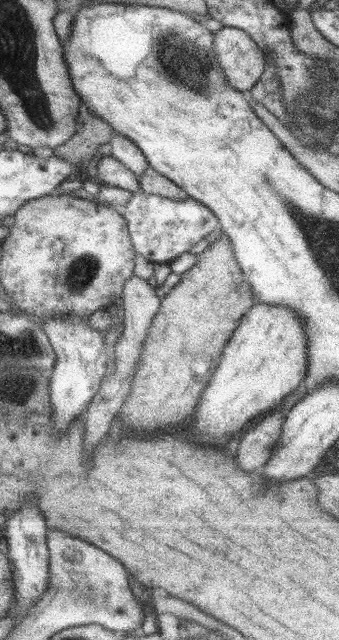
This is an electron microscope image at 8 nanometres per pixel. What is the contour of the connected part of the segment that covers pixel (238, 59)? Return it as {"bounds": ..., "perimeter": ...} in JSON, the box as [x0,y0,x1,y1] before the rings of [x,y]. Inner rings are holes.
{"bounds":[213,27,266,92],"perimeter":[[[223,27],[214,34],[213,39],[217,65],[223,68],[227,80],[231,86],[237,87],[237,90],[245,92],[251,90],[264,73],[266,65],[266,56],[259,48],[259,45],[249,37],[243,30],[237,28]]]}

